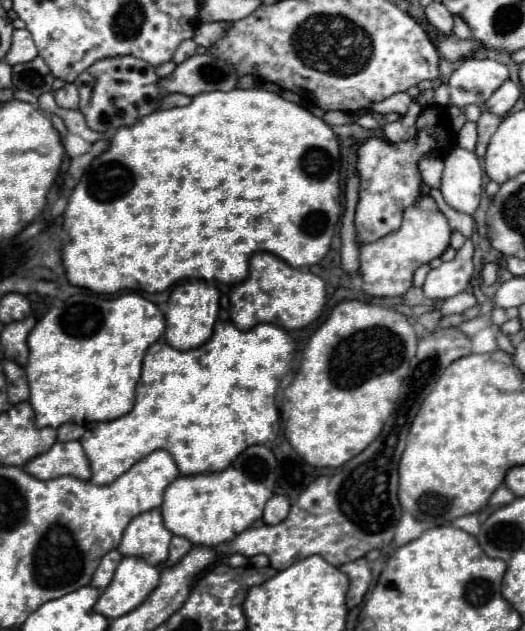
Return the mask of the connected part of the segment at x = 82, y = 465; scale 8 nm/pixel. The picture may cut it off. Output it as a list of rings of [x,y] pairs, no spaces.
[[[79,440],[55,442],[51,450],[29,460],[23,470],[39,480],[51,480],[57,476],[75,476],[79,480],[91,478],[89,460]]]

